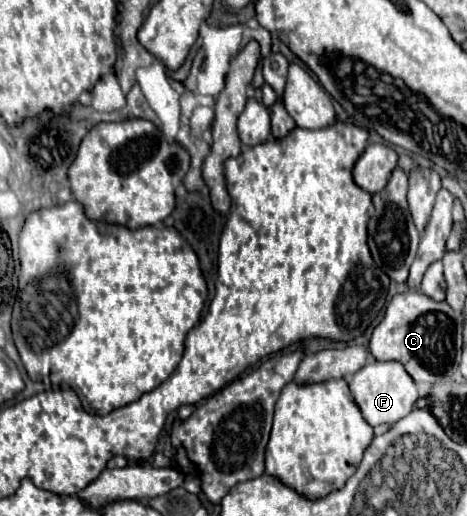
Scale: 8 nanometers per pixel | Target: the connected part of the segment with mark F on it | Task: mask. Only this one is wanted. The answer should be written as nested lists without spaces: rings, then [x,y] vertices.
[[[371,359],[357,375],[349,379],[349,389],[353,395],[353,401],[361,407],[361,413],[369,425],[381,425],[381,423],[397,423],[401,417],[409,415],[413,409],[419,391],[413,381],[413,377],[405,371],[405,367],[399,361],[377,361]]]

